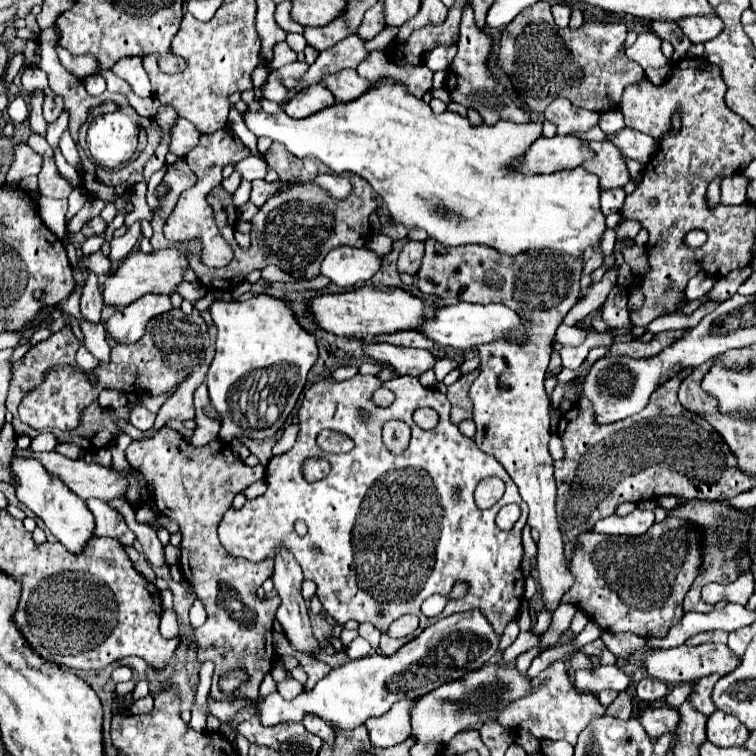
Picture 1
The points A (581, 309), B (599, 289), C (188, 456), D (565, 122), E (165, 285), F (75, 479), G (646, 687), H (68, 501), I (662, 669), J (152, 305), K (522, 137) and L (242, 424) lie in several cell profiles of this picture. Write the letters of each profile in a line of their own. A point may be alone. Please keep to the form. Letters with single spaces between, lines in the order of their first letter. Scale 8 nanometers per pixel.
A B
C
D
E
F
G
H
I
J
K
L

